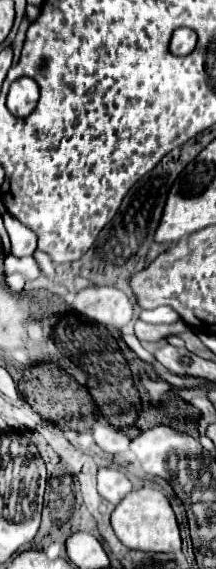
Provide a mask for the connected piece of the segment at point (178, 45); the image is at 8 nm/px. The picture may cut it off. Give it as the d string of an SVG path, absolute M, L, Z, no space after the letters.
M188 27L176 29L170 41L170 53L172 55L188 55L192 53L196 47L196 33Z

